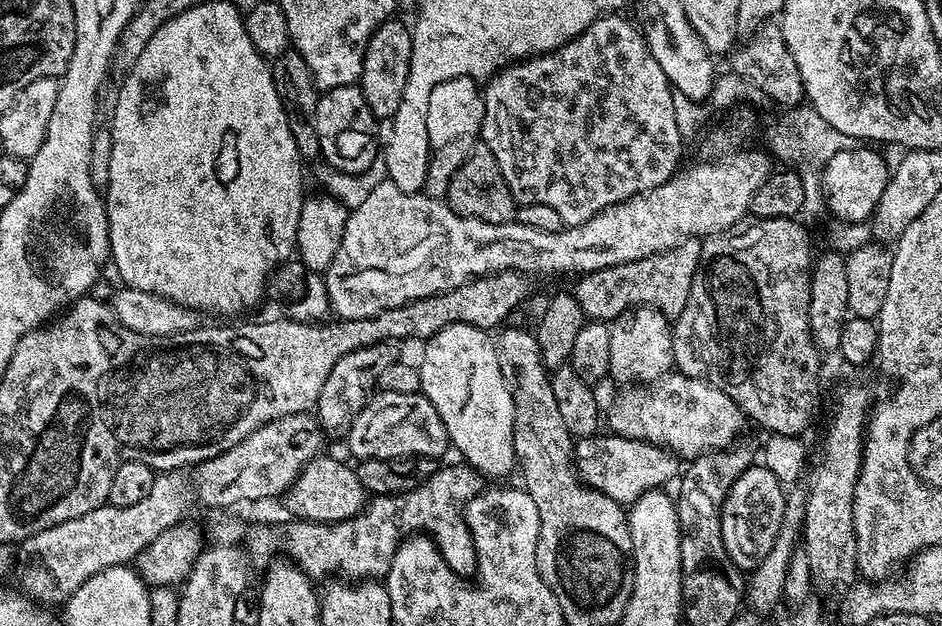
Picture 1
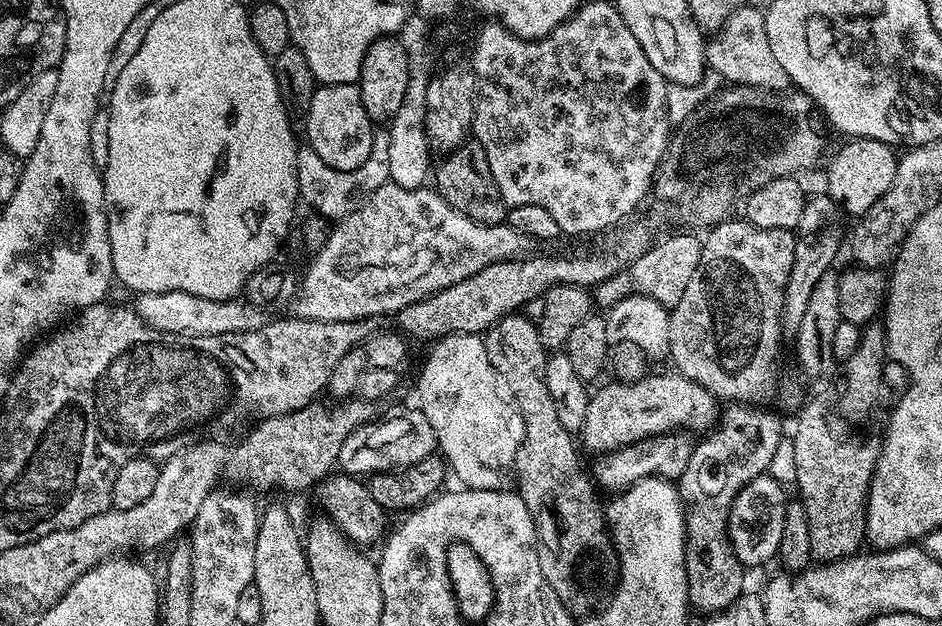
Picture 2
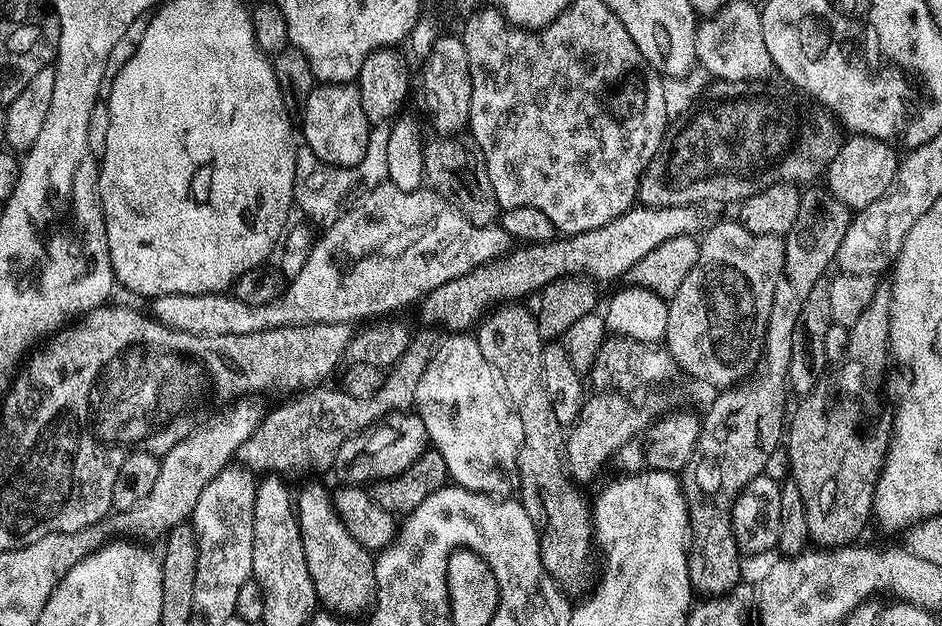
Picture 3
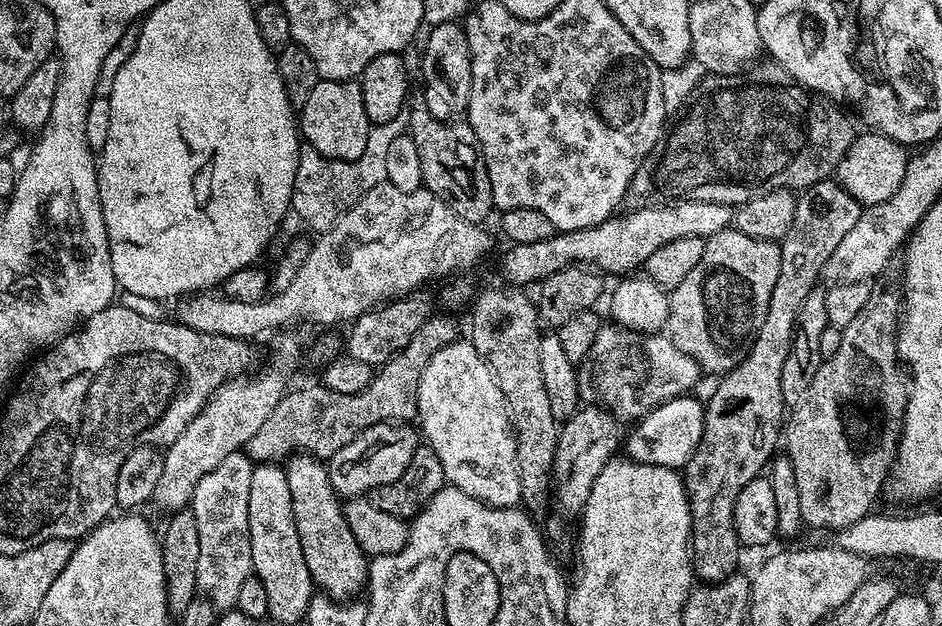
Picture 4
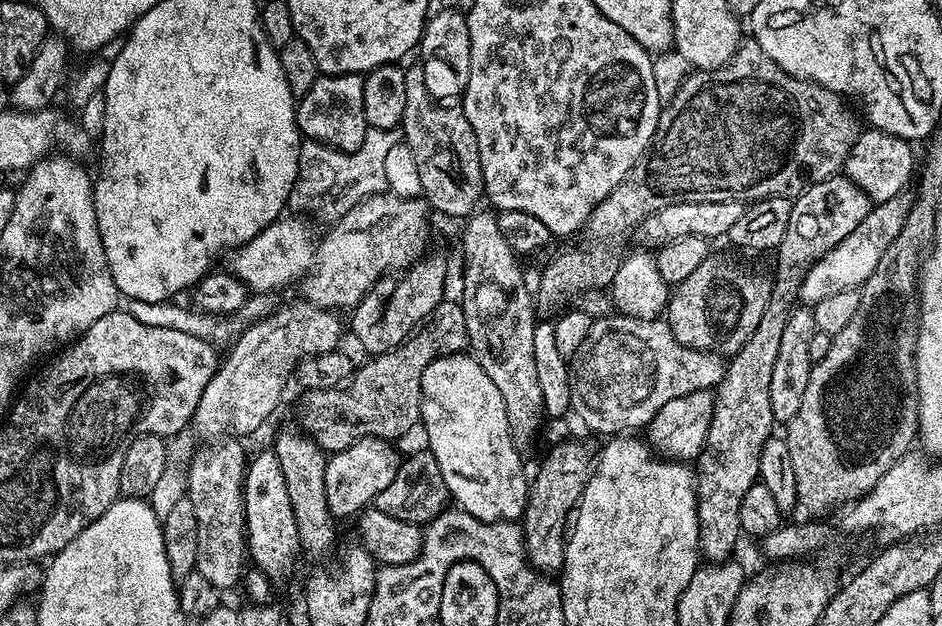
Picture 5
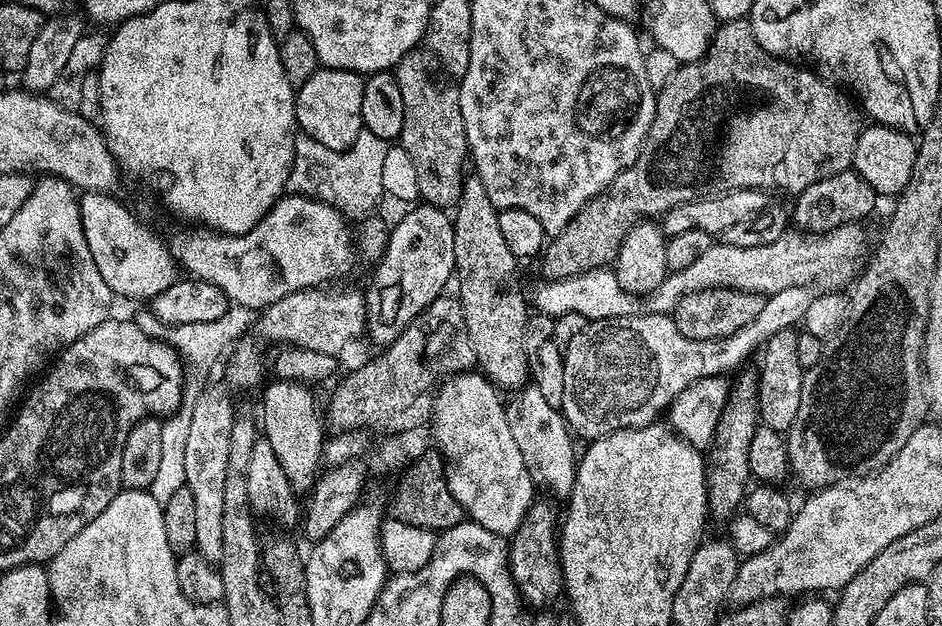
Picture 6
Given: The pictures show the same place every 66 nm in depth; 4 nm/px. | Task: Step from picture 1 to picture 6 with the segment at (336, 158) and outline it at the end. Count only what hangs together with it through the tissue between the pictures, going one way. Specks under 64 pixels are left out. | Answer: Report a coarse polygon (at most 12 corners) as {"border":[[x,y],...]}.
{"border":[[321,66],[295,89],[305,136],[346,152],[364,130],[358,72]]}

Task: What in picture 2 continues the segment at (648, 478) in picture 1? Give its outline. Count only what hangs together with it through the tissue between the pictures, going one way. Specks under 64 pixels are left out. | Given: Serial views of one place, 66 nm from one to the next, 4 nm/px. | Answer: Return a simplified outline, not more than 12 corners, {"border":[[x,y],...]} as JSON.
{"border":[[684,430],[597,455],[591,475],[619,494],[651,476],[676,482],[690,462]]}

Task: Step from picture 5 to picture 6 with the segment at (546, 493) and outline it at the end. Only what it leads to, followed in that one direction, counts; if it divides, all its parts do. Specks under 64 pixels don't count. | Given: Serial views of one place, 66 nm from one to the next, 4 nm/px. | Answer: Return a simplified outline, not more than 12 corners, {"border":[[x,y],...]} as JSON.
{"border":[[537,499],[510,538],[508,568],[529,605],[562,588],[558,516]]}

